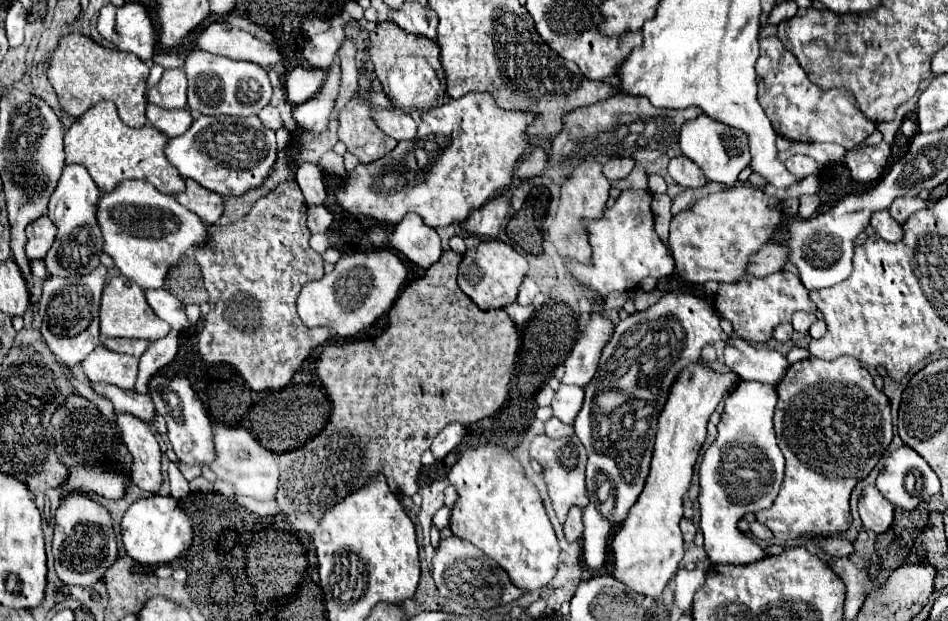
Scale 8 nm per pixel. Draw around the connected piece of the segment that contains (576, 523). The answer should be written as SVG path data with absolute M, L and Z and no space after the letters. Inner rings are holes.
M572 508L572 510L568 512L566 524L564 524L564 534L566 534L566 540L568 540L568 542L578 542L578 540L582 538L582 532L584 532L582 512L580 512L580 508Z

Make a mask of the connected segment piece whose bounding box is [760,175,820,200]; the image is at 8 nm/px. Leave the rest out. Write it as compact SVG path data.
M810 175L802 179L798 184L795 184L786 190L774 188L772 184L766 184L766 186L762 186L762 188L760 188L760 190L762 190L762 192L766 192L768 196L777 197L781 200L785 200L790 197L798 198L803 194L816 194L819 189L820 180L815 175Z

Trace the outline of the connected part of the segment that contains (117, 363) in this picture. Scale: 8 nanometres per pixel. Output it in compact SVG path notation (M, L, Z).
M98 346L88 358L82 362L82 370L90 382L104 382L118 388L134 390L134 382L138 376L138 358L124 356Z

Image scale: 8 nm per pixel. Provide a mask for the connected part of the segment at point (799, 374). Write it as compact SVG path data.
M810 356L792 364L778 382L776 394L778 404L774 412L774 430L778 446L786 456L786 474L772 508L756 512L758 522L766 524L774 532L774 538L782 542L796 540L800 536L836 536L846 532L852 524L848 500L854 486L870 474L892 442L890 400L874 386L870 372L850 356L834 360Z

